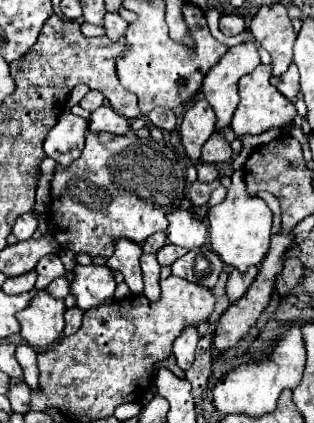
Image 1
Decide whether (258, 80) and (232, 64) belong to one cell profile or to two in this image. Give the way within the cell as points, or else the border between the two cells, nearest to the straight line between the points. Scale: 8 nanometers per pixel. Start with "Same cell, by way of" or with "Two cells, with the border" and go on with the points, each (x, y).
Two cells, with the border (230, 127), (234, 112), (239, 104), (240, 80), (245, 75), (253, 72), (261, 64)

